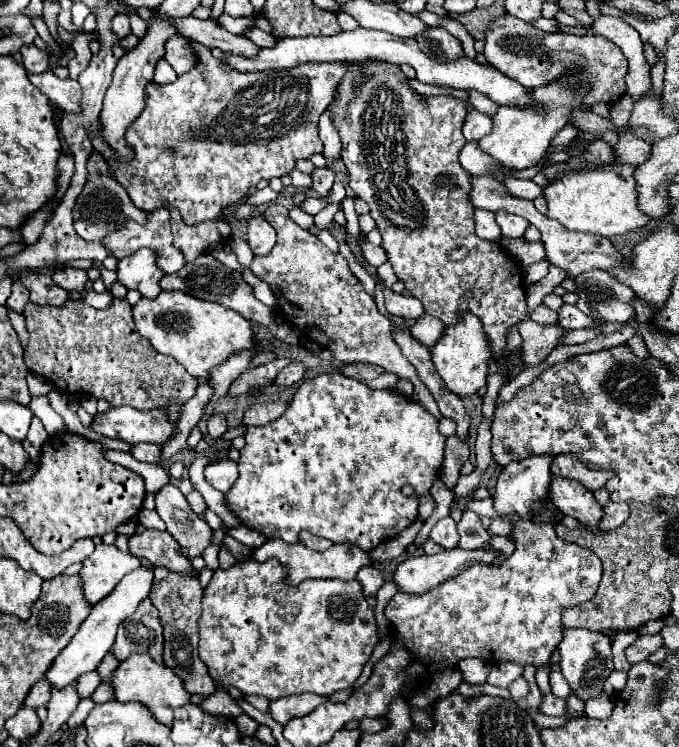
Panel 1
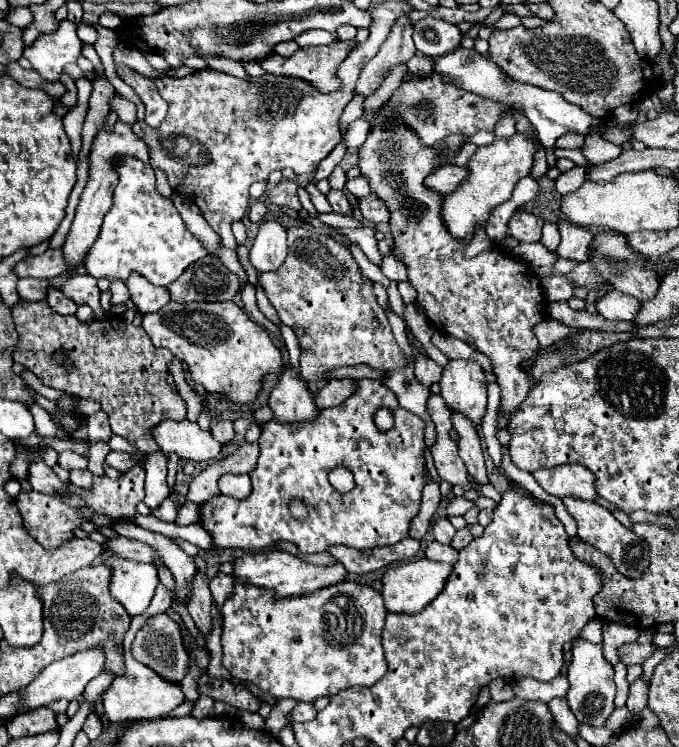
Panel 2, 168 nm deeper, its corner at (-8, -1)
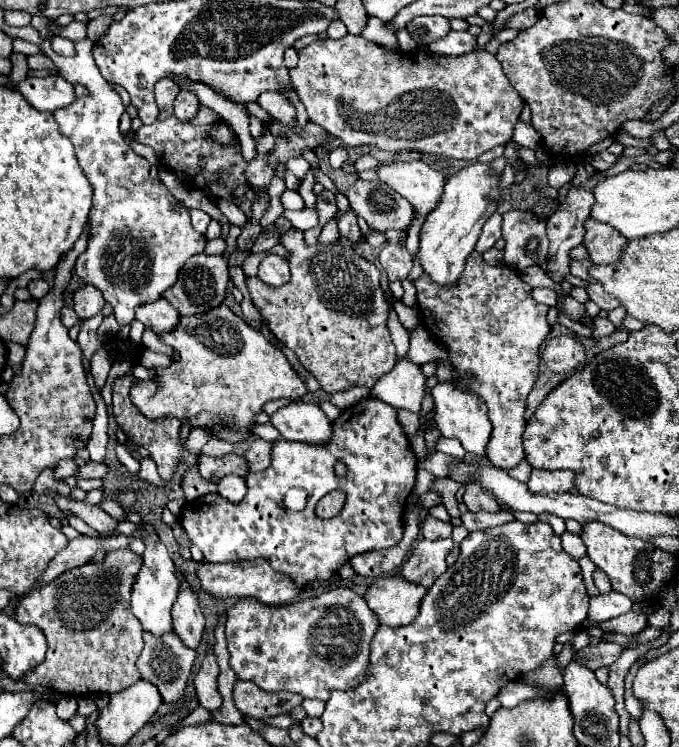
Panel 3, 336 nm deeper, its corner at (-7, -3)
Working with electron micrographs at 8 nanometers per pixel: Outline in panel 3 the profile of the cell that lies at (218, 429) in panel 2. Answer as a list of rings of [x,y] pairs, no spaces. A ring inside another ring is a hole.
[[[211,438],[211,440],[203,446],[203,450],[201,450],[201,454],[213,456],[213,458],[223,458],[223,456],[227,456],[227,454],[231,454],[231,452],[233,452],[233,446],[231,446],[229,442],[215,440],[215,438]]]

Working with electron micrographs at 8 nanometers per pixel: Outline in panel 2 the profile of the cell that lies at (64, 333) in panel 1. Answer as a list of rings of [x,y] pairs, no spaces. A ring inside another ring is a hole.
[[[20,300],[12,308],[12,316],[20,334],[18,350],[14,350],[14,362],[24,364],[50,388],[96,400],[108,414],[112,432],[126,438],[146,456],[158,452],[158,446],[150,436],[152,426],[168,418],[186,418],[186,402],[168,384],[174,354],[152,346],[148,334],[144,334],[140,326],[128,324],[122,316],[80,322],[76,316],[56,314],[46,300]],[[56,352],[62,352],[64,360],[72,366],[66,368],[66,364],[58,364],[54,360]]]

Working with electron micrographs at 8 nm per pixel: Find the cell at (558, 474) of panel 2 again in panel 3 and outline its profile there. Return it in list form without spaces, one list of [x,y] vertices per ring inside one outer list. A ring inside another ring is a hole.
[[[533,470],[529,478],[531,492],[569,492],[575,474],[569,470]]]

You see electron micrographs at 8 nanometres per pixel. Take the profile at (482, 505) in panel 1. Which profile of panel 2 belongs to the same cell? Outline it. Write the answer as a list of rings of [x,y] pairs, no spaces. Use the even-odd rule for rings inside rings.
[[[464,496],[462,498],[452,498],[450,504],[446,506],[446,516],[464,516],[474,506],[476,504],[472,500],[466,500]]]

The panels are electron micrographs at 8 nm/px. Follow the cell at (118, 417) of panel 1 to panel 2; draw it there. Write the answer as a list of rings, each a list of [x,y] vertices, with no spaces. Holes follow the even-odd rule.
[[[164,420],[160,426],[152,428],[152,438],[164,454],[178,454],[180,458],[192,462],[212,460],[222,448],[222,444],[216,442],[210,432],[200,430],[200,426],[190,420]]]

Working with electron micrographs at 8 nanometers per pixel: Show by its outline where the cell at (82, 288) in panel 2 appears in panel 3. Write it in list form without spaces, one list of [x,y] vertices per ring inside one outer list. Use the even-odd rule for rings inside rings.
[[[83,286],[75,292],[73,296],[73,302],[75,302],[75,312],[81,320],[87,320],[95,314],[99,314],[105,306],[105,300],[103,300],[103,294],[97,290],[97,288],[91,288],[91,286]]]

